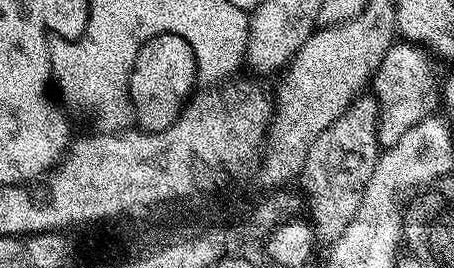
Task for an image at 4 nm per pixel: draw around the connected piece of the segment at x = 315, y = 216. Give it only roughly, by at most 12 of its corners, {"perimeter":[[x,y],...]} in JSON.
{"perimeter":[[360,95],[313,139],[310,224],[334,243],[379,159],[380,103]]}

